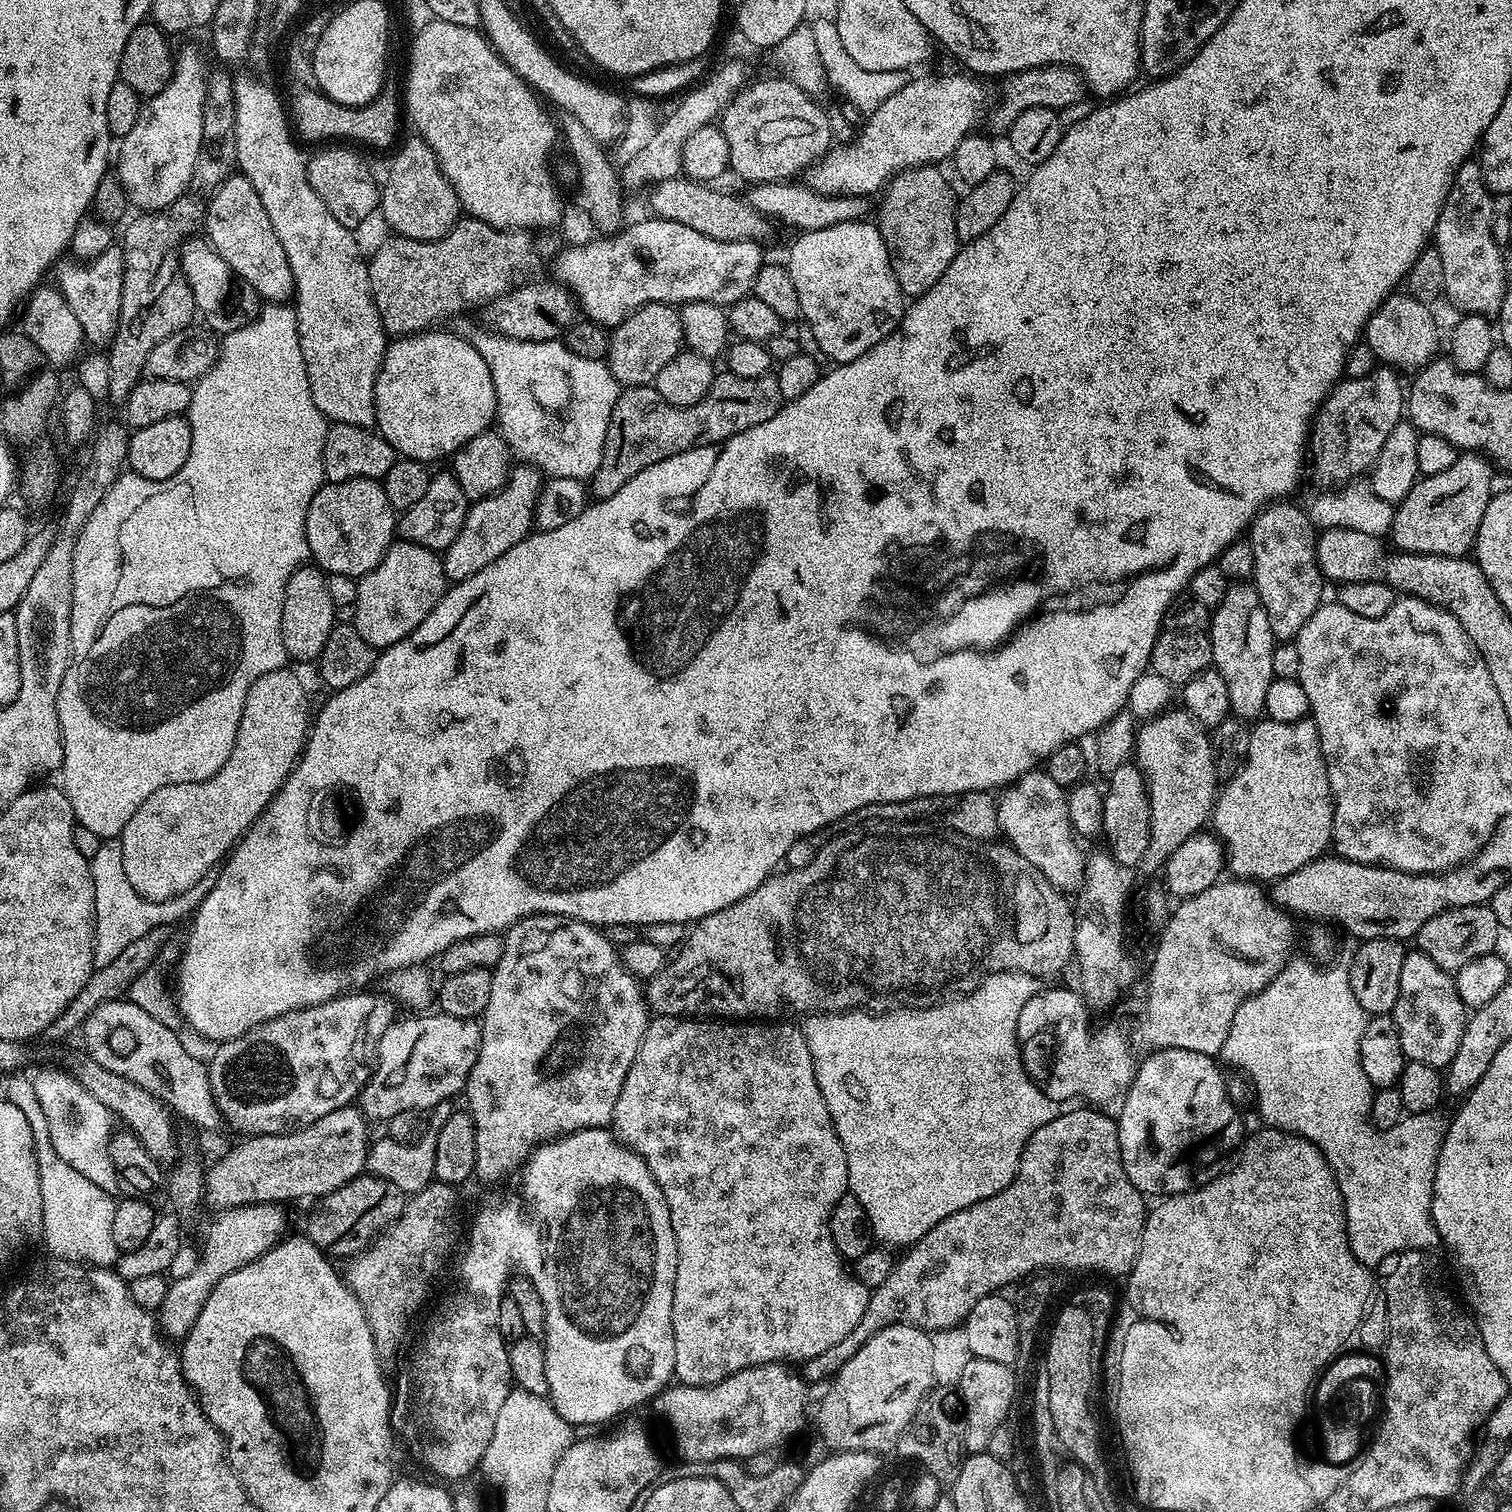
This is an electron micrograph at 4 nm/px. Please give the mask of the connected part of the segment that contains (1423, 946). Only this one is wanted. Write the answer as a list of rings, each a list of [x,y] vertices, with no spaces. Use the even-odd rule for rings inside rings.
[[[1471,904],[1458,906],[1430,918],[1422,930],[1414,937],[1414,944],[1421,952],[1425,952],[1442,970],[1455,974],[1466,962],[1474,962],[1474,958],[1493,955],[1497,951],[1496,943],[1500,940],[1502,929],[1498,918],[1494,918],[1494,910],[1488,904]]]

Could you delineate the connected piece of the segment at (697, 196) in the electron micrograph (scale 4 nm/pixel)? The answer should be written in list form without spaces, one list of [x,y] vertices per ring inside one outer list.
[[[677,178],[664,180],[655,185],[652,192],[652,208],[657,217],[670,222],[682,222],[682,226],[690,226],[690,230],[698,230],[698,234],[706,234],[715,240],[734,242],[735,240],[763,241],[768,232],[770,220],[763,216],[747,199],[731,196],[728,192],[715,192],[715,187],[707,183]]]

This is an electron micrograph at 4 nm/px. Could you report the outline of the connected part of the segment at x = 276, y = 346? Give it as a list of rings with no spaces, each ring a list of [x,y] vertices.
[[[265,307],[250,326],[227,333],[219,341],[218,355],[212,368],[196,380],[192,388],[186,419],[192,431],[190,458],[186,458],[186,466],[165,480],[142,478],[134,471],[125,471],[98,502],[74,546],[74,594],[70,618],[72,657],[62,678],[56,703],[60,737],[64,739],[62,787],[70,798],[76,823],[87,826],[101,838],[119,837],[126,822],[134,818],[134,810],[138,810],[138,806],[142,806],[142,802],[162,786],[202,782],[218,774],[234,750],[234,738],[238,734],[238,722],[242,718],[242,706],[246,706],[250,686],[254,686],[262,674],[285,667],[289,659],[282,642],[282,598],[286,594],[290,574],[302,567],[310,556],[306,542],[306,514],[314,494],[325,483],[322,450],[330,427],[318,406],[314,406],[314,398],[310,398],[298,322],[291,307]]]

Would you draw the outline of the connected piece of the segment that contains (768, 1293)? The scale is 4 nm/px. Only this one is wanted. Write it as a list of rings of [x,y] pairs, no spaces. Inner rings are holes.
[[[683,1016],[649,1019],[638,1054],[626,1074],[626,1082],[622,1082],[618,1102],[614,1102],[611,1131],[620,1143],[626,1144],[631,1152],[644,1159],[670,1210],[678,1250],[672,1303],[674,1376],[679,1383],[693,1384],[695,1388],[703,1384],[717,1384],[728,1376],[738,1374],[738,1370],[752,1368],[755,1364],[779,1364],[792,1360],[803,1362],[814,1358],[814,1354],[823,1354],[828,1347],[846,1338],[846,1334],[858,1326],[862,1314],[866,1314],[870,1289],[850,1271],[830,1234],[834,1206],[848,1192],[846,1154],[838,1134],[832,1129],[830,1110],[826,1110],[822,1090],[818,1090],[803,1031],[797,1025],[795,1028],[792,1024],[780,1023],[784,1022],[721,1022],[716,1018]]]

